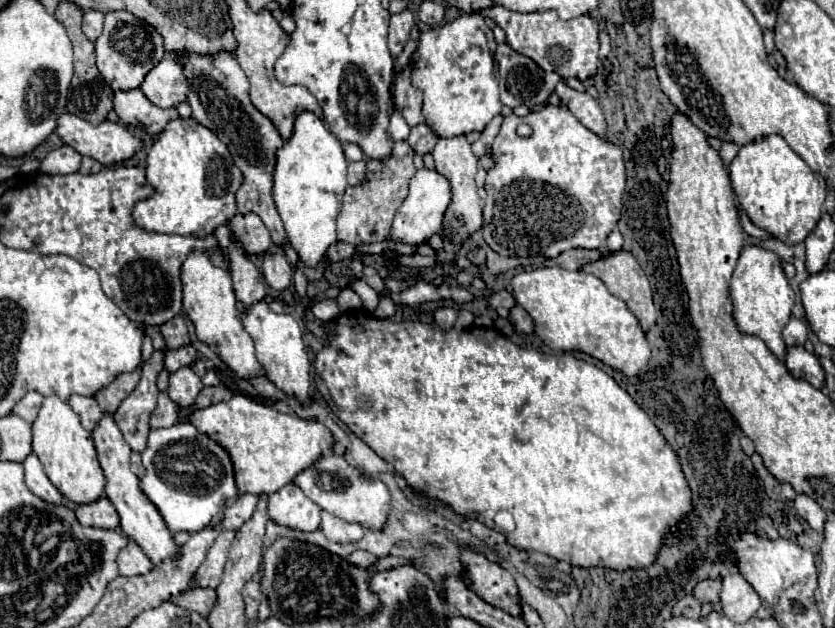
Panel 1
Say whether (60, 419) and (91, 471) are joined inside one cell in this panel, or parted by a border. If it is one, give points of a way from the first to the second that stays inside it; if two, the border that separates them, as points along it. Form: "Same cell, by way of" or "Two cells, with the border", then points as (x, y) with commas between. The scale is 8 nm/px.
Same cell, by way of (82, 464)

